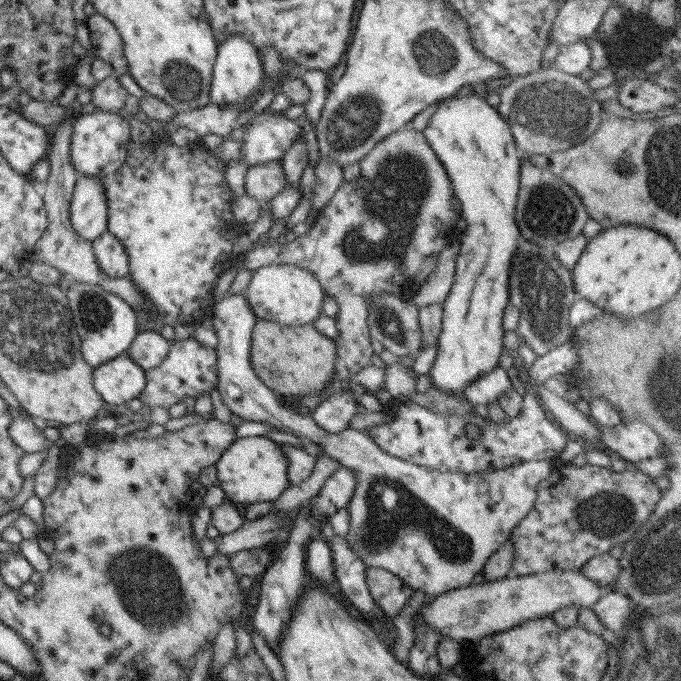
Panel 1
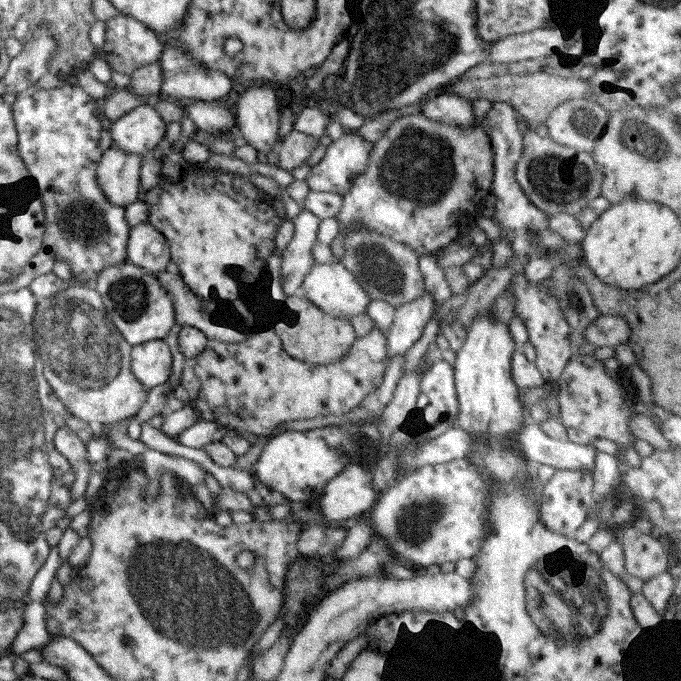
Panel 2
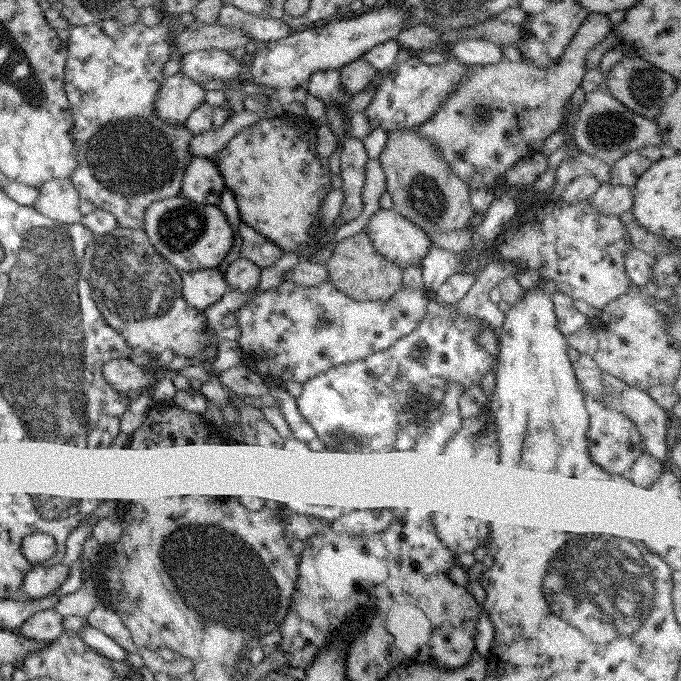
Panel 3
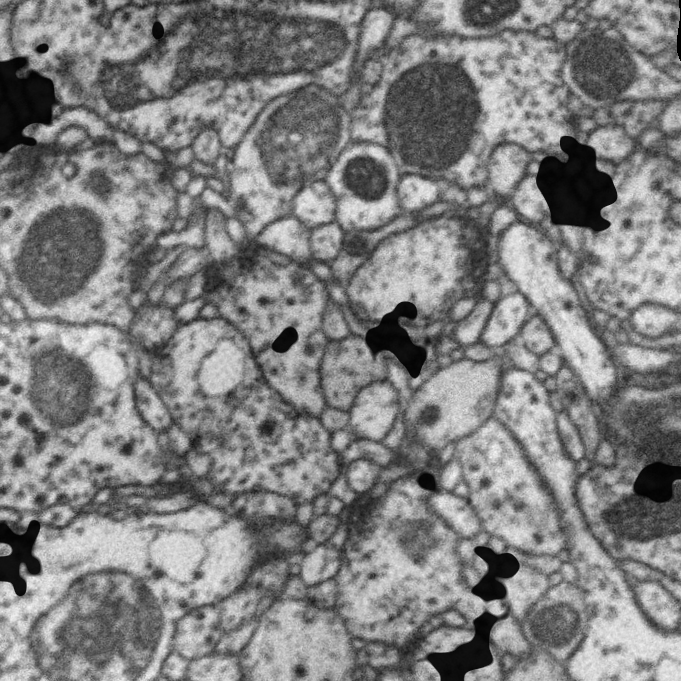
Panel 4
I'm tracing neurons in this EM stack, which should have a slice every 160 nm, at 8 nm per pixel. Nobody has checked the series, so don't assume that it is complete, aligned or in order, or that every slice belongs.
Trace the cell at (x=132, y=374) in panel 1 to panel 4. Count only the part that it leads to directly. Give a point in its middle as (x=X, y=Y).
(x=314, y=205)

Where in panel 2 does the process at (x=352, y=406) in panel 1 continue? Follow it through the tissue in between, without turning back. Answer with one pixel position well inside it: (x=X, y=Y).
(x=412, y=319)

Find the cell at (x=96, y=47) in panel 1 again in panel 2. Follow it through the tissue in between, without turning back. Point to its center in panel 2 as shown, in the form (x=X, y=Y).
(x=130, y=45)

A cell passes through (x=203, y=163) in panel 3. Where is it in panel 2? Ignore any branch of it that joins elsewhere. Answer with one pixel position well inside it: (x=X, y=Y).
(x=148, y=248)

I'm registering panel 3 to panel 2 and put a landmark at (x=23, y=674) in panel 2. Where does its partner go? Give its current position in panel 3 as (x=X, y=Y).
(x=47, y=633)

